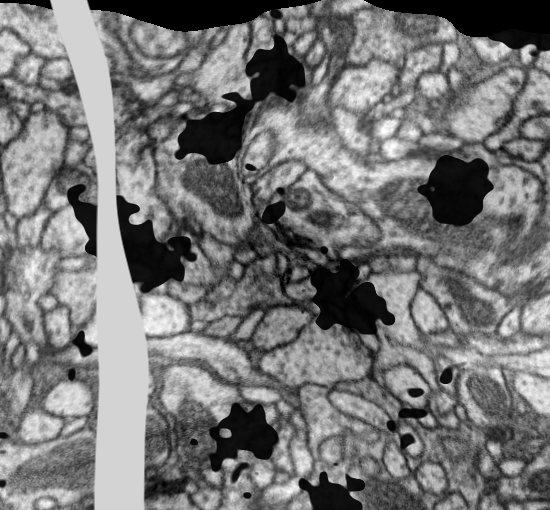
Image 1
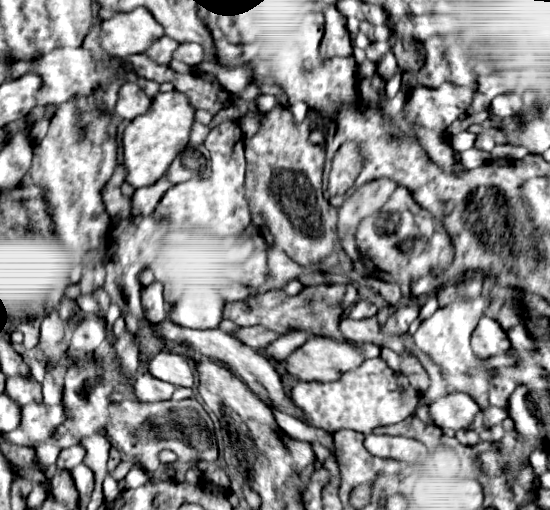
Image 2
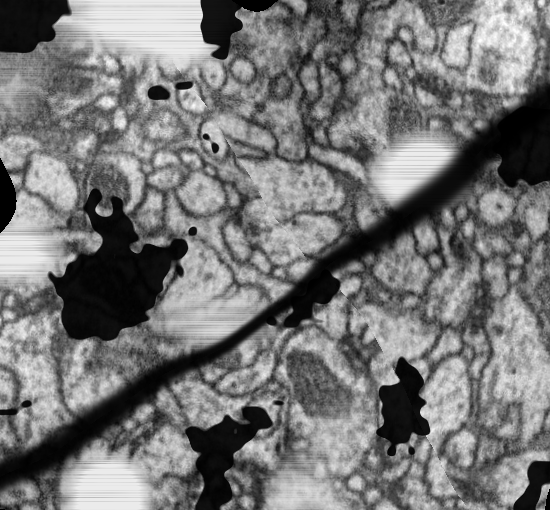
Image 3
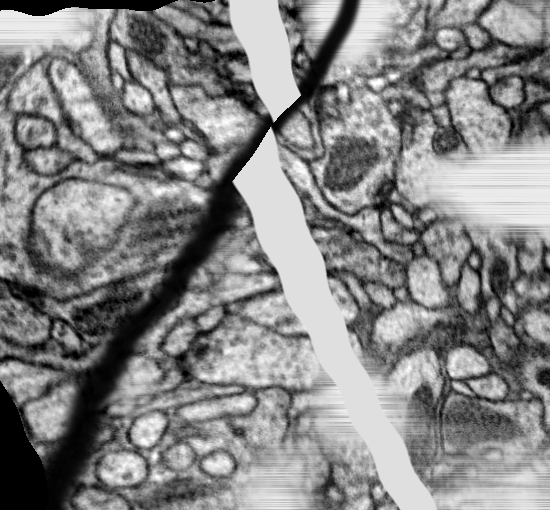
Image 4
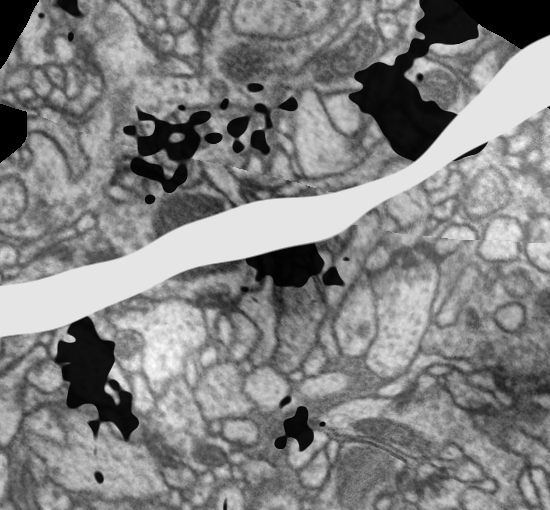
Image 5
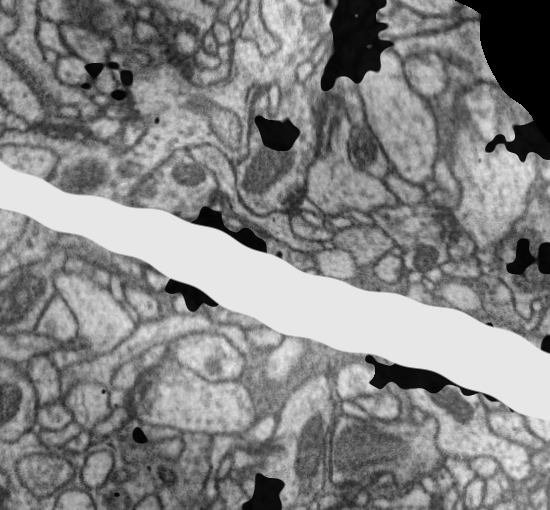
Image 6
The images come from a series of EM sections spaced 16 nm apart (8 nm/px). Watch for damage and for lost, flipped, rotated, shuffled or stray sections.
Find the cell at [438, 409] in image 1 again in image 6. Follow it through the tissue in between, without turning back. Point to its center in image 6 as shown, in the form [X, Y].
[54, 417]

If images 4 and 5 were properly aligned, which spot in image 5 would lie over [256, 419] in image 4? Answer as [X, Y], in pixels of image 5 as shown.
[456, 331]

